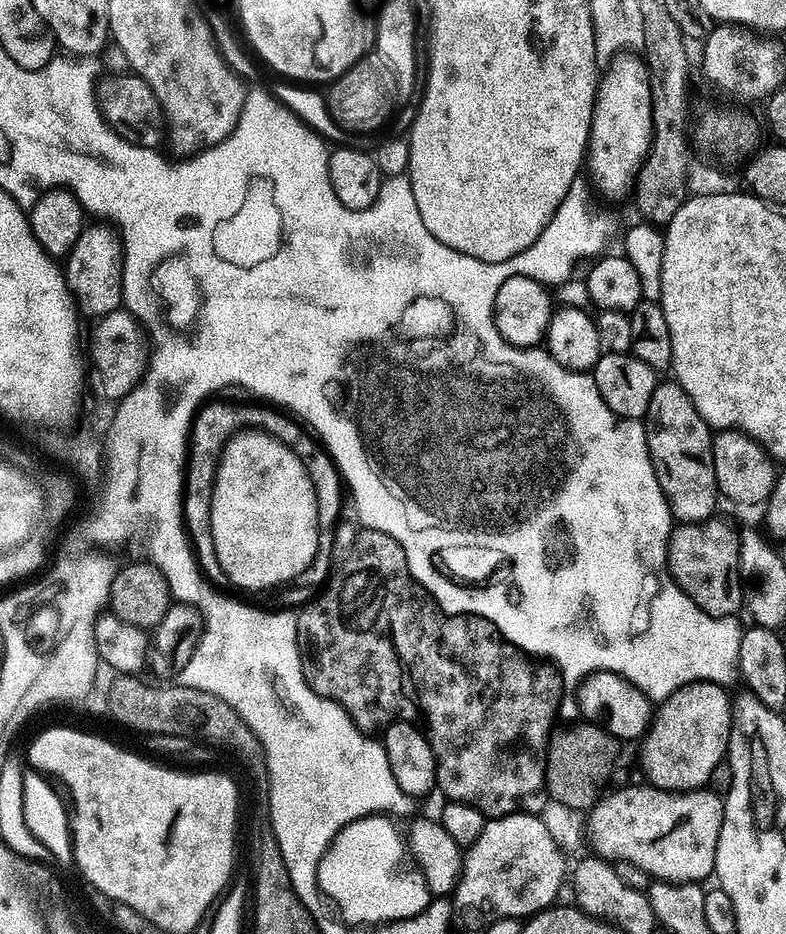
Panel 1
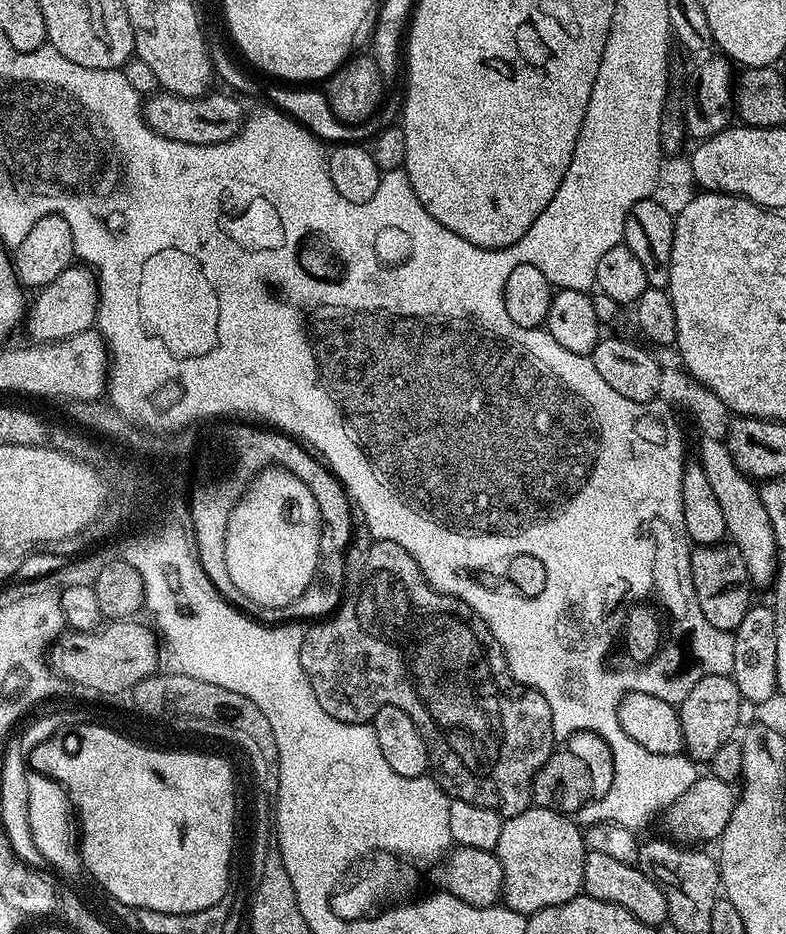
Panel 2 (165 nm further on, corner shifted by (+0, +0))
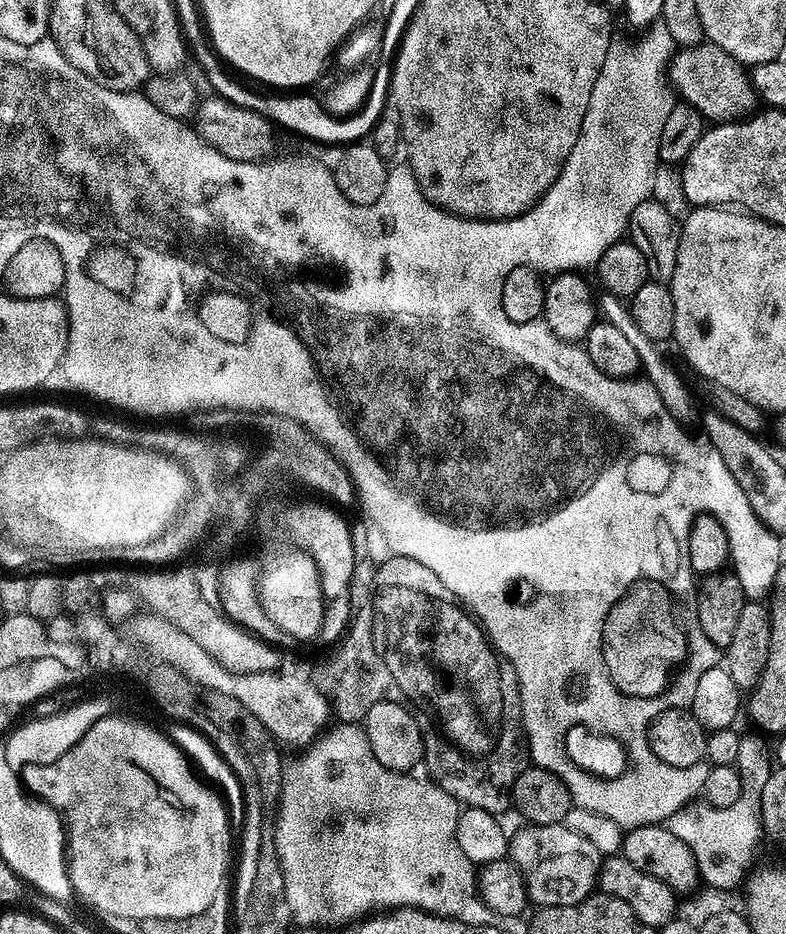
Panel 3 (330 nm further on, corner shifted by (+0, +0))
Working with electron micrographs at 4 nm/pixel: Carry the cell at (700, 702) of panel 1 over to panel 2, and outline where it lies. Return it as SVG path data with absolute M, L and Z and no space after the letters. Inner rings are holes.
M717 674L702 678L702 682L698 682L698 686L694 686L694 690L690 690L690 694L686 694L686 698L678 704L684 752L697 762L708 762L720 746L736 736L736 727L740 724L740 707L740 691L731 675Z

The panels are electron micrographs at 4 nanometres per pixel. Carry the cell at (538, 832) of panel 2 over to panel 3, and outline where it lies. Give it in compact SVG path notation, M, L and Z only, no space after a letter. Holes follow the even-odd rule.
M562 823L555 826L524 826L510 840L510 859L520 867L528 886L528 897L536 906L574 906L597 891L602 857L591 842L574 834Z

